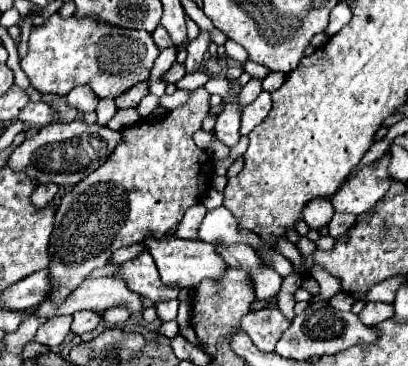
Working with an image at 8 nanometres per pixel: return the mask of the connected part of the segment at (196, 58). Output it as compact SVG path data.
M202 31L194 41L190 41L190 45L186 47L188 59L186 59L186 63L184 63L186 73L196 73L196 71L202 67L202 63L204 63L204 53L208 51L208 45L210 45L210 37L208 37L208 33L204 33L204 31Z

